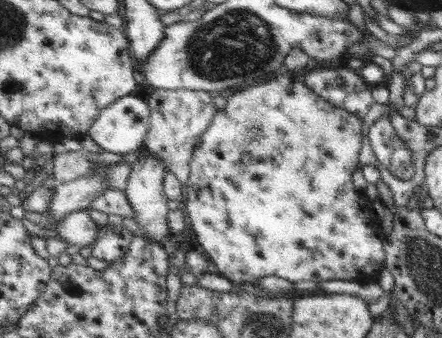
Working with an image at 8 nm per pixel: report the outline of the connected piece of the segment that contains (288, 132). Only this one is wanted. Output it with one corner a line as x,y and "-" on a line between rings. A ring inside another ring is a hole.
290,72
269,78
269,81
259,85
238,89
226,99
224,108
218,109
215,119
201,137
201,141
194,149
191,164
191,175
186,185
184,205
187,208
192,230
202,249
207,253
213,270
224,276
233,284
251,283
260,285
264,277
275,275
287,278
293,283
297,281
320,281
361,279
361,277
379,277
379,271
386,268
386,249
383,249
383,239
379,237
381,227
371,225
375,219
373,211
363,209
367,205
367,196
357,193
353,187
353,173
360,163
360,153
364,139
363,122
356,114
341,106
333,105
330,101
315,93
301,78
296,78

